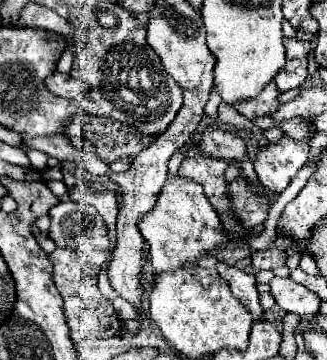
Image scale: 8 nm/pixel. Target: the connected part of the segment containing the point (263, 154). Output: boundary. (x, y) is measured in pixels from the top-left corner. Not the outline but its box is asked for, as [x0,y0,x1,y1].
[254,133,310,193]

